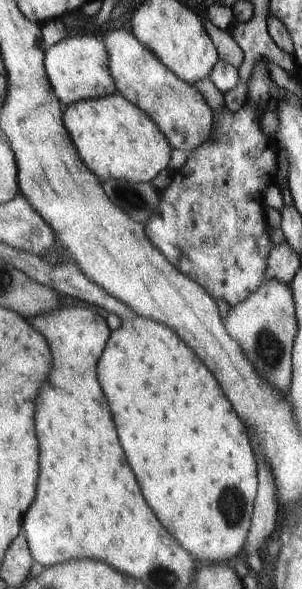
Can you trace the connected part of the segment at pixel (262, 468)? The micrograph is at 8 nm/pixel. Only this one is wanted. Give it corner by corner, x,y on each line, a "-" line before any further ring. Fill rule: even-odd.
256,458
258,493
255,499
252,521
242,551
244,559
252,573
262,569
260,548
269,539
276,527
278,517
278,503
276,503
276,487
270,473
270,467

